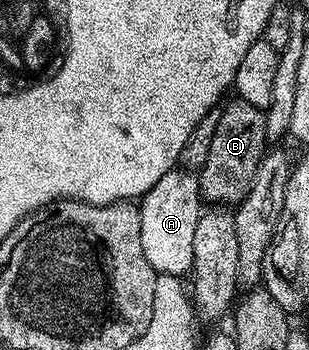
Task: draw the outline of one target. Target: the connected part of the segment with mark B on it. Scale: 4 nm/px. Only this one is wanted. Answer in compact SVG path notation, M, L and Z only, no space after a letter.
M233 100L225 102L220 123L216 123L216 131L210 140L208 160L197 174L203 202L214 207L236 207L246 198L256 175L256 167L268 149L265 112L252 107L252 103L247 101Z

